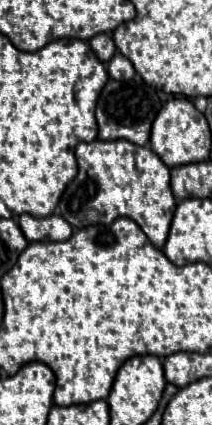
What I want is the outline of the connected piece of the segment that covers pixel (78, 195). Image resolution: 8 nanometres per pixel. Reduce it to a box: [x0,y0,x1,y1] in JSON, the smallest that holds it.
[59,139,177,249]

